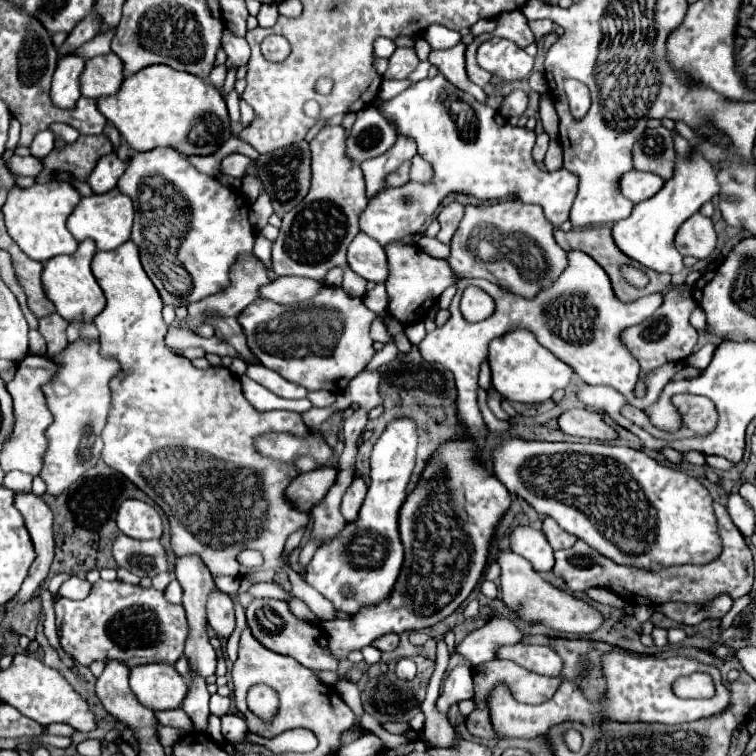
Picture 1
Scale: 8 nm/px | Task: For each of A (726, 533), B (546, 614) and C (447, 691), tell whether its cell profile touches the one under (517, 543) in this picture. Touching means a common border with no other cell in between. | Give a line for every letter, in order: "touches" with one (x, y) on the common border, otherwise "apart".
A: touches (553, 560)
B: touches (526, 559)
C: apart

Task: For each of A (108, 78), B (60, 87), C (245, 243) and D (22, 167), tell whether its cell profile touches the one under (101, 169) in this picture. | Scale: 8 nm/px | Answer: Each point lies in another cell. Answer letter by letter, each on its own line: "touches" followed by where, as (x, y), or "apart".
A: apart
B: apart
C: touches (122, 174)
D: apart

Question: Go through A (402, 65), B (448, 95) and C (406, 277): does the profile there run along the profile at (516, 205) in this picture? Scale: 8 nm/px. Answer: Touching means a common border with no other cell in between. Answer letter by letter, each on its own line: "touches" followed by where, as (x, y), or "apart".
A: apart
B: touches (526, 203)
C: touches (451, 269)

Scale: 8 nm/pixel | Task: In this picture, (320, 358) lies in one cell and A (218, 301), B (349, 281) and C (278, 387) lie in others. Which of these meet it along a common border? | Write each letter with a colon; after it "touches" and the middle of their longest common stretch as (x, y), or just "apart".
A: touches (248, 305)
B: touches (349, 293)
C: touches (284, 377)

